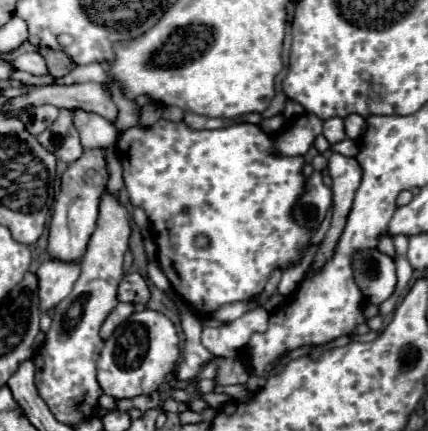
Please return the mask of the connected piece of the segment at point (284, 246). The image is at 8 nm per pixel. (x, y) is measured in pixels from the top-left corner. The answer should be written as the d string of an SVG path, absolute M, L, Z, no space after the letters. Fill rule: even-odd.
M158 119L150 127L144 127L144 125L138 123L138 125L122 131L118 135L118 141L116 141L116 151L118 151L118 157L122 159L122 163L126 163L124 185L128 189L132 205L134 207L142 207L146 211L150 223L152 223L154 243L158 247L160 269L166 275L166 279L170 281L170 285L174 287L176 295L180 295L184 299L184 305L190 307L194 313L198 313L198 317L210 317L212 313L216 313L226 303L242 301L246 297L252 297L254 293L260 293L264 289L266 281L270 279L270 275L276 269L286 269L286 267L302 261L304 247L314 237L312 229L300 225L294 219L294 205L302 197L302 193L306 189L306 177L302 175L302 169L304 169L306 161L304 161L304 157L284 157L284 155L276 153L274 139L268 133L260 131L258 125L238 123L238 125L230 125L230 127L224 127L224 129L202 129L202 131L196 131L196 129L190 129L184 121L174 123L174 121L168 121L168 119ZM198 235L206 235L208 237L208 241L210 241L208 247L198 247L196 245L196 237Z

